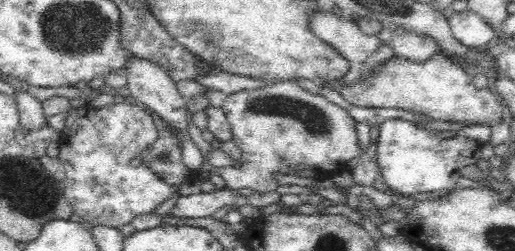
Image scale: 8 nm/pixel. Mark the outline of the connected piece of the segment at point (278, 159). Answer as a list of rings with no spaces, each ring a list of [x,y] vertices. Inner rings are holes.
[[[279,81],[259,90],[240,90],[228,94],[222,109],[231,129],[232,141],[241,151],[238,160],[241,162],[241,167],[215,169],[215,173],[223,178],[227,187],[233,190],[251,188],[256,190],[257,194],[275,192],[280,186],[275,179],[279,175],[316,179],[333,176],[341,172],[343,166],[359,156],[361,152],[355,129],[358,122],[349,111],[329,101],[323,95],[304,90],[295,81]]]

